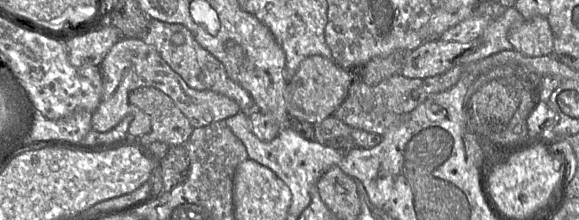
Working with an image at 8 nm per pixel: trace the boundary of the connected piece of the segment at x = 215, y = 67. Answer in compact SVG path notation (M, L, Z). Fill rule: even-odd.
M156 19L148 20L143 41L153 46L156 52L177 73L184 82L195 90L208 90L224 95L237 103L246 116L258 111L250 94L227 74L223 64L195 40L191 32L180 24L167 23Z

